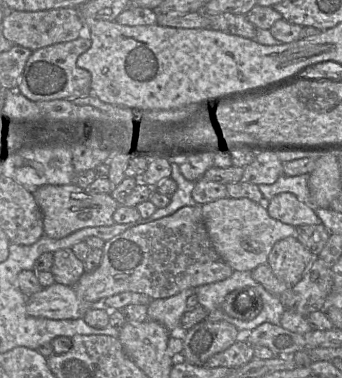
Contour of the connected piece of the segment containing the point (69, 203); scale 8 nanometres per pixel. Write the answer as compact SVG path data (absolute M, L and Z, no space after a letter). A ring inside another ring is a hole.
M75 184L44 185L33 192L43 215L43 232L49 238L61 239L86 227L111 226L113 214L120 204L110 194L92 194Z

